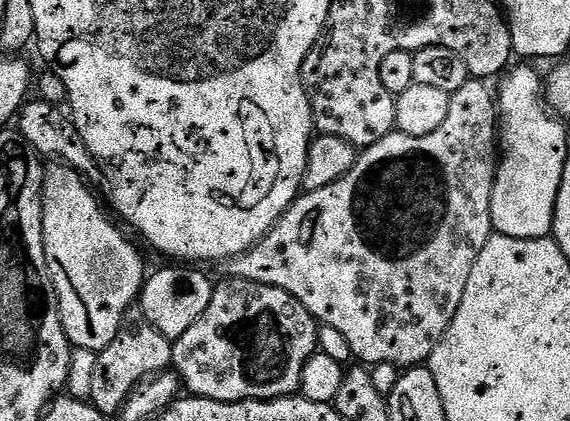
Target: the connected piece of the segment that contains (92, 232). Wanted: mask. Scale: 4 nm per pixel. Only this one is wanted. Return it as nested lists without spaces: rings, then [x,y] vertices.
[[[53,163],[44,170],[41,183],[41,222],[43,247],[49,268],[49,277],[57,292],[57,306],[61,312],[63,331],[74,349],[87,348],[100,353],[119,331],[126,313],[134,308],[145,285],[147,268],[141,253],[109,222],[110,214],[101,210],[97,197],[85,186],[86,178],[70,165]]]

